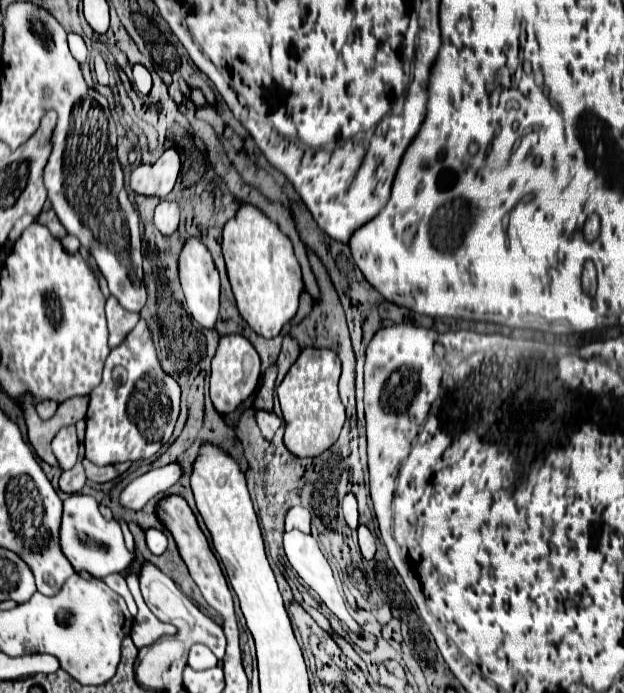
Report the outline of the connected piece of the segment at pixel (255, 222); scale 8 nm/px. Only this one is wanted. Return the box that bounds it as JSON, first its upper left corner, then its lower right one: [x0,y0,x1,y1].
[222,204,304,338]

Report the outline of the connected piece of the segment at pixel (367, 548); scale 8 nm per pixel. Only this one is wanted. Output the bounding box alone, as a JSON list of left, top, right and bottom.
[358,526,376,560]

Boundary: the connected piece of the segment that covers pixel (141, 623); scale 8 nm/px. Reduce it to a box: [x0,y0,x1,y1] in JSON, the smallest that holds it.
[132,604,164,648]

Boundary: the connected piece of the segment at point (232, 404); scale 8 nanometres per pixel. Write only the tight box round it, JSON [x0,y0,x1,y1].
[210,334,260,414]

